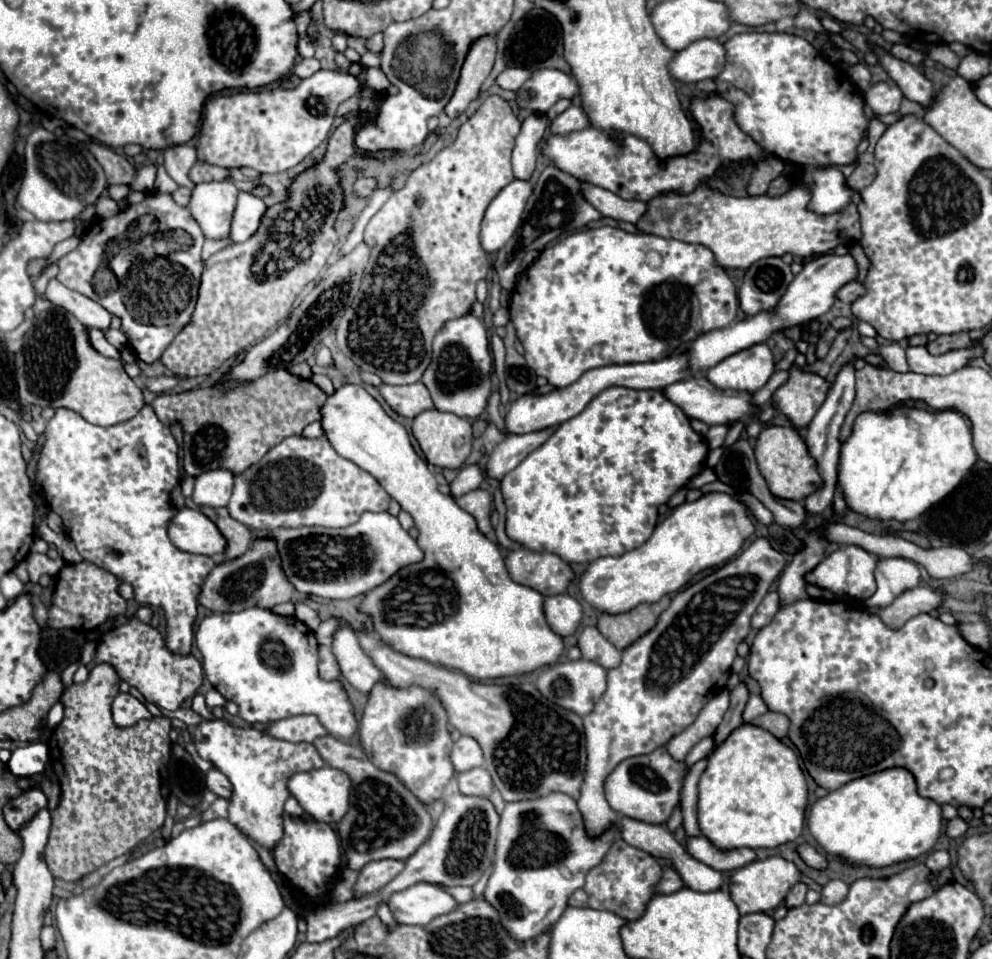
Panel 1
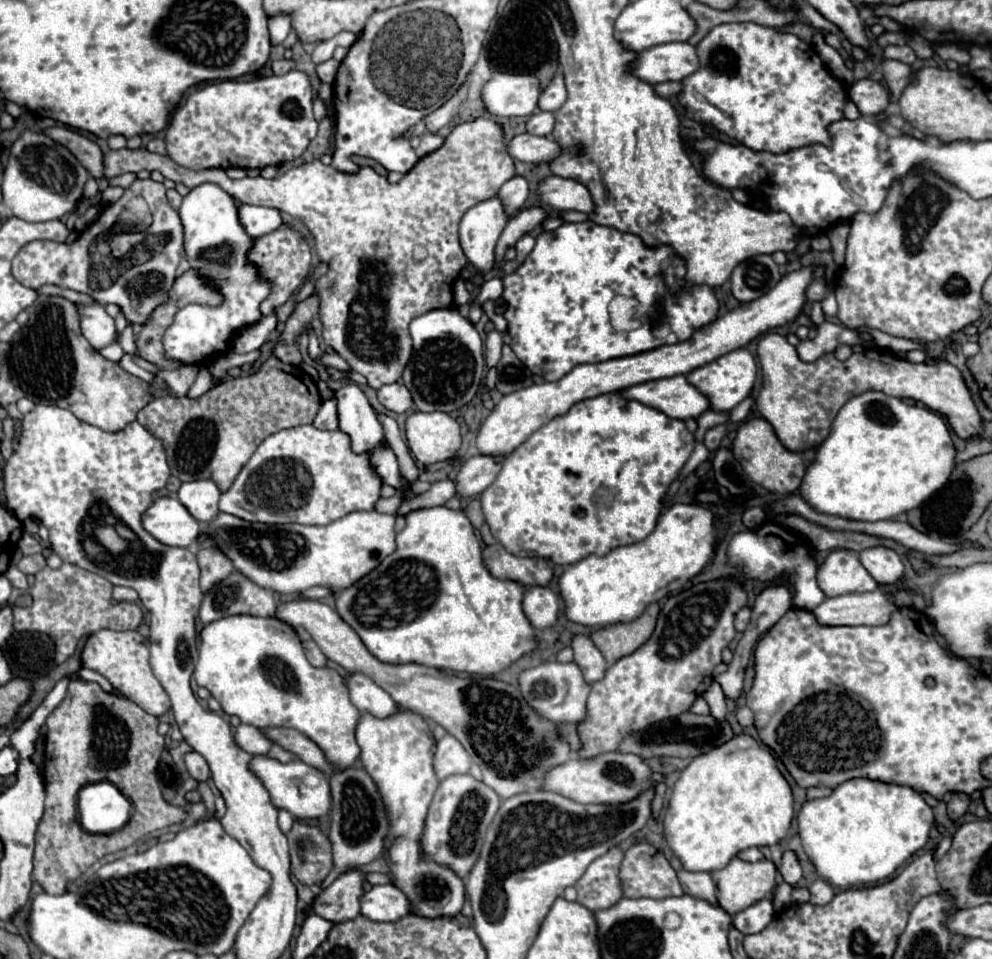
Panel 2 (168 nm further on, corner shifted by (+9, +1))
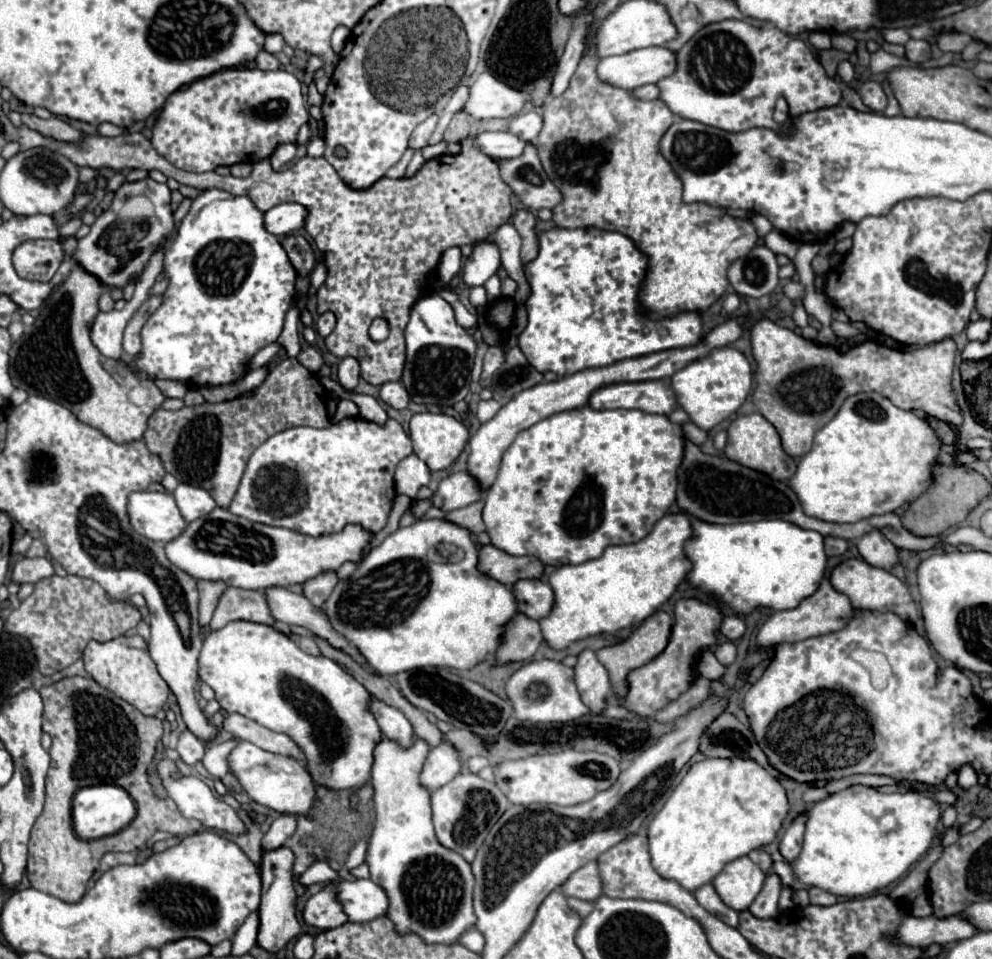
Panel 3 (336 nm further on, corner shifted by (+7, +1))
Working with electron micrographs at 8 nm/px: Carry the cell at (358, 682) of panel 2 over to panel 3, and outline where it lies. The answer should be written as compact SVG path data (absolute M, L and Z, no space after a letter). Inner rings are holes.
M373 699L373 705L371 705L375 717L377 717L377 723L383 731L383 735L395 743L399 743L401 747L409 749L413 745L413 741L417 739L415 733L413 733L413 727L411 723L405 719L405 715L401 715L401 711L389 707L387 703L379 701L379 699Z

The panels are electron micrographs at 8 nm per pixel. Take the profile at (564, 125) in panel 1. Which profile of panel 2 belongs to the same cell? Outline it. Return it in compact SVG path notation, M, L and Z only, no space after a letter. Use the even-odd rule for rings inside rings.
M545 111L533 113L531 119L527 121L527 131L531 135L551 135L553 127L555 127L555 115L545 113Z

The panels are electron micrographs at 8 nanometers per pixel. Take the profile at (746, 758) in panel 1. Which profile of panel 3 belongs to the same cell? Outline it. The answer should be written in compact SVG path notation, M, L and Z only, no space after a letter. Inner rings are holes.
M705 759L687 771L683 781L675 787L663 809L647 825L649 855L653 869L665 877L681 883L687 891L697 891L701 885L711 883L721 869L743 855L749 855L753 849L769 845L777 831L783 825L783 819L789 811L787 795L781 783L753 759Z

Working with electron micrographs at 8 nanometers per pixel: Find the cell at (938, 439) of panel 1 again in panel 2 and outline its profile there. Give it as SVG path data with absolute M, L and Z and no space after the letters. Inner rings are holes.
M867 391L843 405L829 437L805 471L801 495L815 511L855 521L883 521L907 513L947 483L955 467L951 429L943 415Z

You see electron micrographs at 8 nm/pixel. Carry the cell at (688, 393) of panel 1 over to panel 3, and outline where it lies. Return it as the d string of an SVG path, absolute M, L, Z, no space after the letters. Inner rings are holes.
M637 381L637 383L611 383L595 389L589 395L591 409L639 409L645 413L669 415L675 407L675 395L663 381Z

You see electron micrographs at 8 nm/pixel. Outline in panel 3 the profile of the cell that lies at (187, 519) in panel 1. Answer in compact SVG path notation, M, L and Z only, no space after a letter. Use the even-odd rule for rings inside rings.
M135 491L127 501L131 527L151 541L173 541L187 527L173 495L159 491Z

